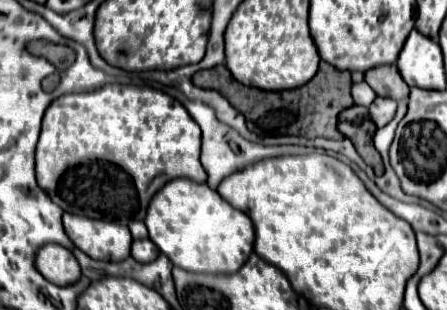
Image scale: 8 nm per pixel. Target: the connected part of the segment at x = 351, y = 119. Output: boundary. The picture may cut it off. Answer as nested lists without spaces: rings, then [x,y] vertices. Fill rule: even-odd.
[[[353,105],[345,111],[341,111],[337,127],[347,139],[353,141],[353,145],[355,145],[357,153],[363,157],[363,161],[367,165],[371,165],[377,175],[381,175],[383,173],[383,163],[381,163],[381,157],[379,157],[377,149],[373,147],[373,141],[371,141],[377,127],[369,121],[367,109]]]

